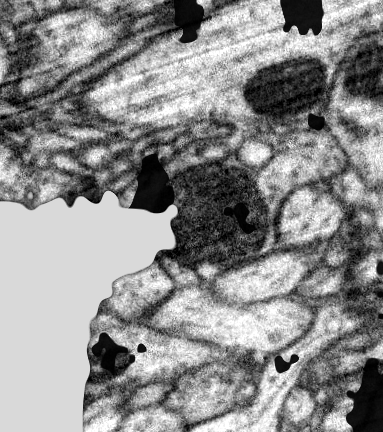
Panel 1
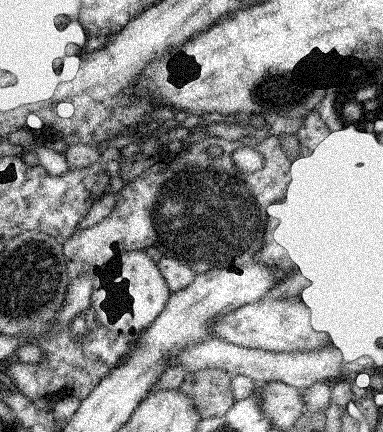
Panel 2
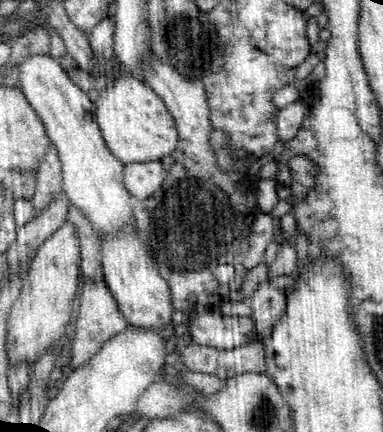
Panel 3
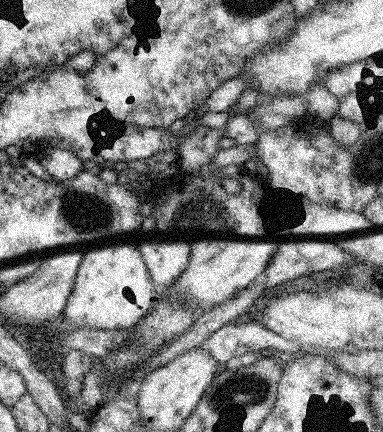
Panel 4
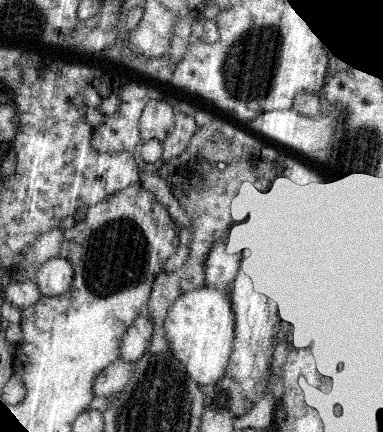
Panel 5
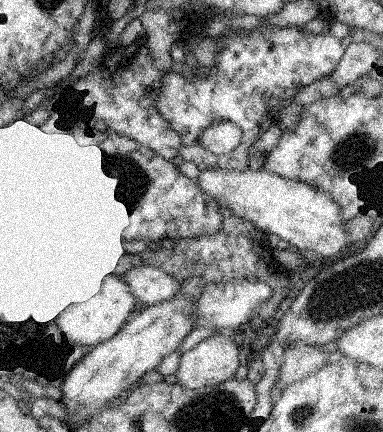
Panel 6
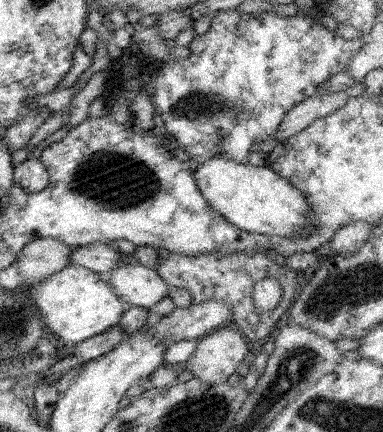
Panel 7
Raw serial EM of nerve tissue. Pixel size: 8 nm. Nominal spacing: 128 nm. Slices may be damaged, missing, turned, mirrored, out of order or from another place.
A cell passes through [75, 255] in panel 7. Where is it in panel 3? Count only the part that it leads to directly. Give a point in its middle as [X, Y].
[181, 35]

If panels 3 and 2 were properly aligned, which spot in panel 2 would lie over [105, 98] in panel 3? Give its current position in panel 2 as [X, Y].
[107, 335]

